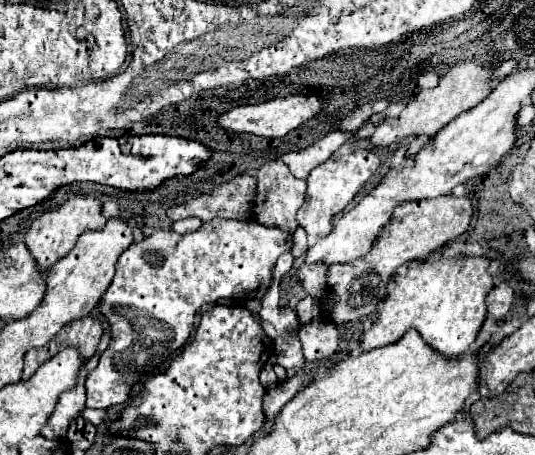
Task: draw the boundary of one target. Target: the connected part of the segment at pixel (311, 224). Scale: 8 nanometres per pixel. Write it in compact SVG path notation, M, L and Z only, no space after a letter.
M368 121L364 123L358 133L354 135L354 139L346 145L342 145L342 149L338 149L326 163L318 165L316 169L312 169L312 173L308 175L306 183L306 201L298 211L298 223L300 227L314 237L326 237L332 231L332 219L342 213L346 209L346 205L352 203L352 199L356 197L356 193L362 189L362 185L376 173L376 169L380 167L380 161L376 161L376 151L352 151L352 143L356 139L368 137L372 135L374 125Z

